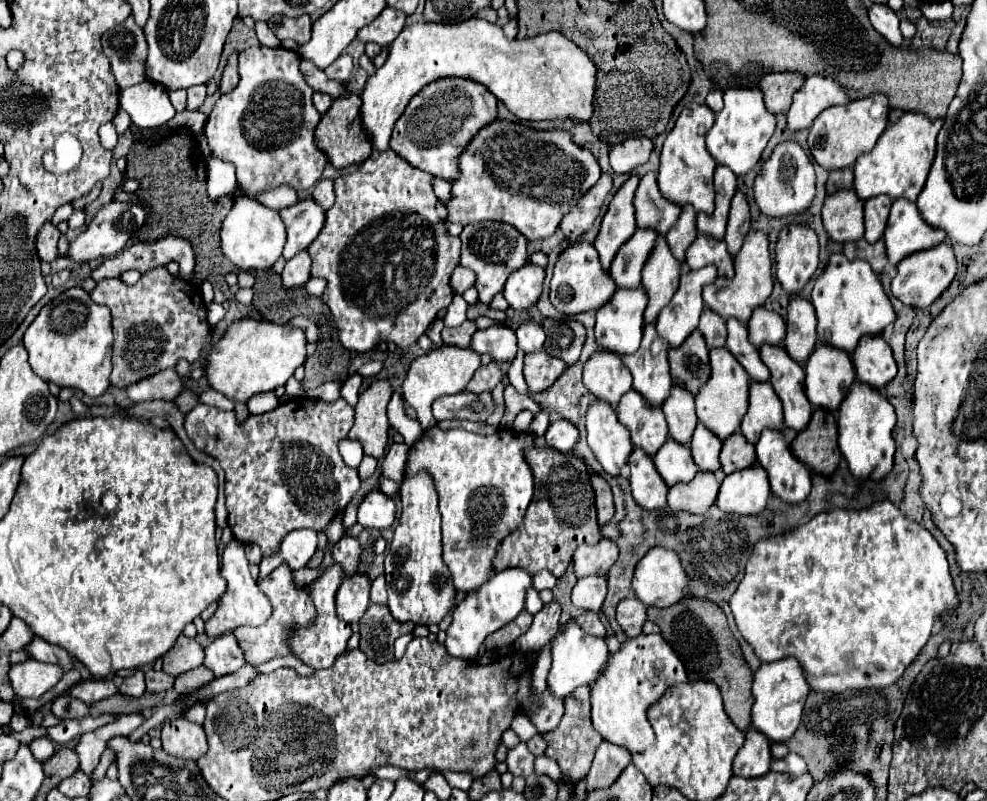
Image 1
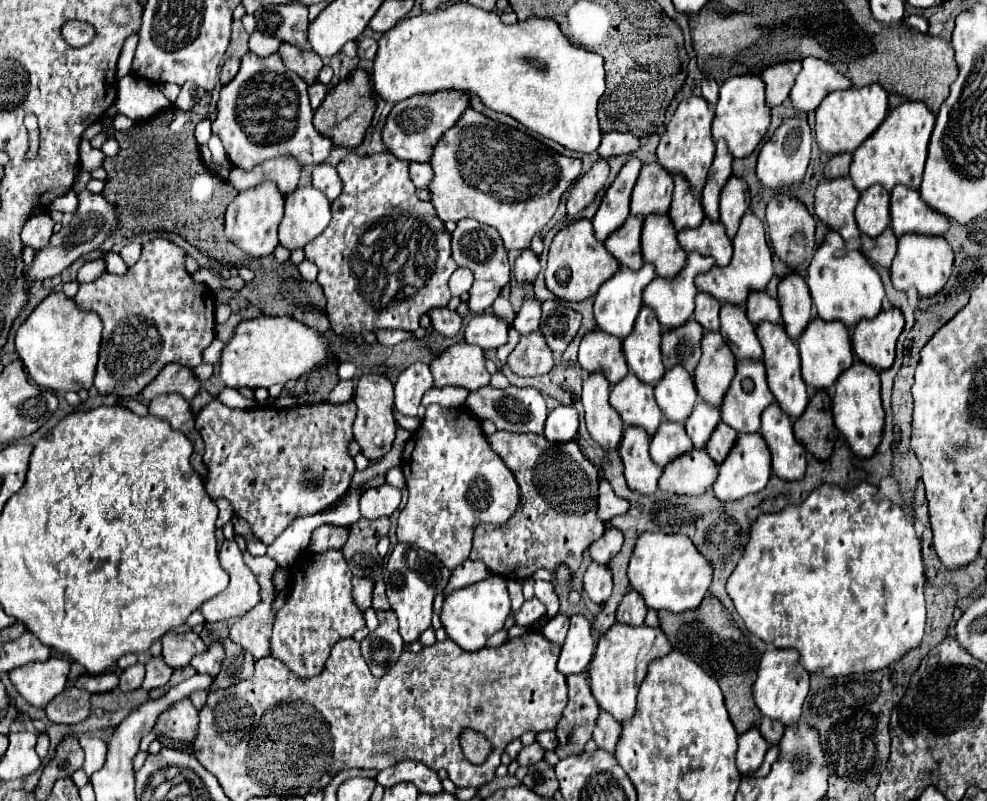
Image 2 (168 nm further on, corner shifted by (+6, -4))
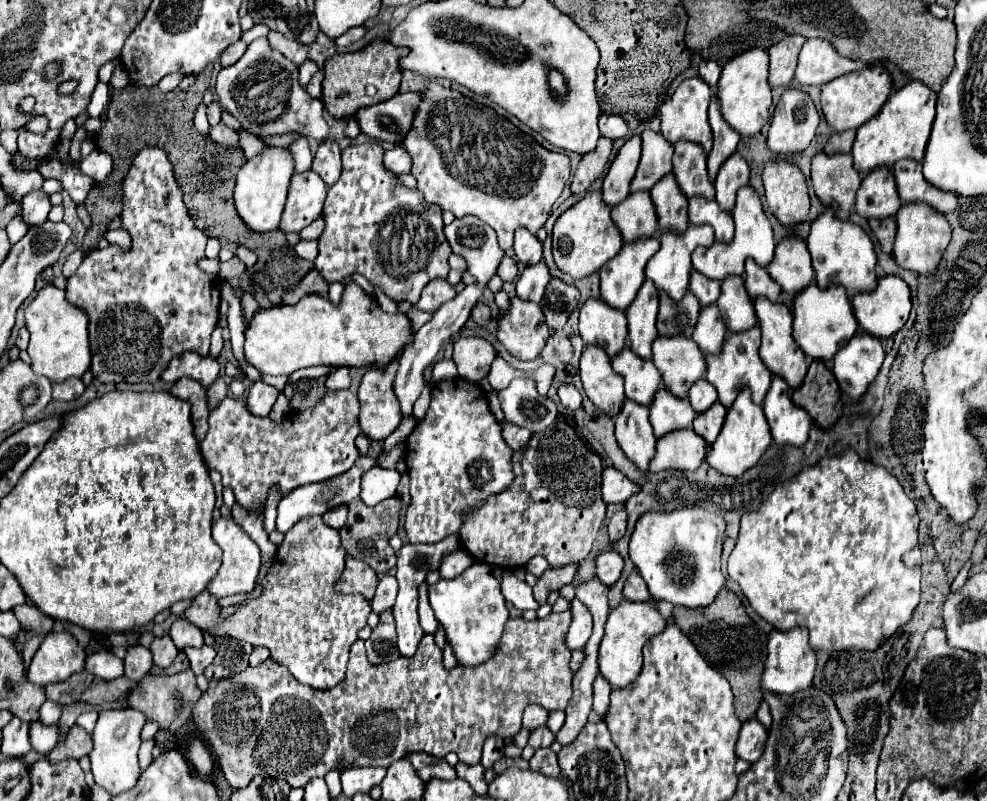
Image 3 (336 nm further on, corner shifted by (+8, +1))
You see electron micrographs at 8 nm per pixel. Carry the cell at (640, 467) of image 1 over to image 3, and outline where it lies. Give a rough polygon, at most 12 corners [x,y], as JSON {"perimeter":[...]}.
{"perimeter":[[625,400],[615,436],[639,470],[649,470],[657,442],[649,408]]}

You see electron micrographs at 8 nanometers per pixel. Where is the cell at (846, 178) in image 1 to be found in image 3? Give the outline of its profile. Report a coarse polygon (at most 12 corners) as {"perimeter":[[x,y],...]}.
{"perimeter":[[855,130],[833,134],[825,154],[849,154]]}

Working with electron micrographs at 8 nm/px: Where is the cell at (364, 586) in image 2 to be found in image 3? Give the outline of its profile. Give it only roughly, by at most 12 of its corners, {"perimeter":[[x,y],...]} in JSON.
{"perimeter":[[347,556],[337,582],[343,594],[373,598],[377,572],[365,562]]}

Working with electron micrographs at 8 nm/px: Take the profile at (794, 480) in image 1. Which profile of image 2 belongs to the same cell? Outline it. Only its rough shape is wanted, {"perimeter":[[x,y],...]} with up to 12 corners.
{"perimeter":[[773,401],[761,415],[773,473],[795,481],[807,451]]}

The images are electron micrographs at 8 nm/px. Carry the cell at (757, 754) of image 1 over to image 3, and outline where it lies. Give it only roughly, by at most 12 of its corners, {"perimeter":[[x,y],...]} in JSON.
{"perimeter":[[759,720],[741,726],[735,752],[753,764],[763,754],[767,730]]}

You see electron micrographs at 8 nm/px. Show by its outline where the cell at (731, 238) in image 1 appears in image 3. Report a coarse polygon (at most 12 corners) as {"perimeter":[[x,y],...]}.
{"perimeter":[[739,154],[715,178],[715,202],[733,212],[735,194],[749,186],[749,166]]}

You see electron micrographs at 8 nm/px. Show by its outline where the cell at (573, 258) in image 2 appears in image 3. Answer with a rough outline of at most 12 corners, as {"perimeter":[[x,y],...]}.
{"perimeter":[[601,192],[553,226],[553,260],[573,280],[601,270],[623,240]]}

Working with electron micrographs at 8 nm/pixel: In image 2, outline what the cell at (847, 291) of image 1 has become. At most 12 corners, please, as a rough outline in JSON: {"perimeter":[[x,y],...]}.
{"perimeter":[[829,231],[807,267],[823,321],[883,309],[877,269]]}

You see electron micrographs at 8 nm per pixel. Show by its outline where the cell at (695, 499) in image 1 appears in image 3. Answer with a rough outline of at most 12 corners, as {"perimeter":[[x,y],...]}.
{"perimeter":[[693,428],[657,440],[651,472],[695,470],[707,444]]}

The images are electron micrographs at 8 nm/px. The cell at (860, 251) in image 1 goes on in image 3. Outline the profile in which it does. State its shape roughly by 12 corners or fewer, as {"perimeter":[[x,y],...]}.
{"perimeter":[[895,218],[869,220],[881,250],[891,254]]}

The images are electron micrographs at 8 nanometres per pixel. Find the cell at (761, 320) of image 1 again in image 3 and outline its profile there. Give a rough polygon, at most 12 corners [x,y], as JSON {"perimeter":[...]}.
{"perimeter":[[745,264],[745,290],[751,300],[777,302],[779,284],[765,268]]}

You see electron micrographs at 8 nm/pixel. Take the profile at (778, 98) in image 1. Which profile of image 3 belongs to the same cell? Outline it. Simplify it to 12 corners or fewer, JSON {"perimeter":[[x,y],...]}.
{"perimeter":[[803,36],[769,48],[769,84],[793,80]]}

